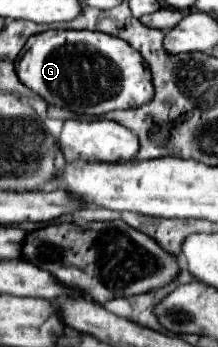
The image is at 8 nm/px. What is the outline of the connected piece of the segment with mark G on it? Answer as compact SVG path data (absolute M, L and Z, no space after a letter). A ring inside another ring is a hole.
M47 30L43 34L35 34L27 40L23 52L19 54L17 62L17 76L19 80L43 96L53 106L65 106L67 110L79 116L101 116L111 110L127 110L137 108L151 102L153 84L151 84L151 70L147 68L143 56L133 50L125 40L111 38L103 32L91 30Z

